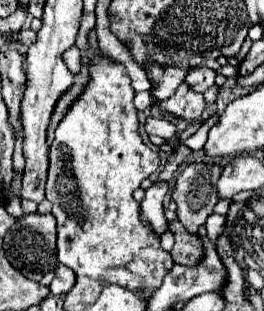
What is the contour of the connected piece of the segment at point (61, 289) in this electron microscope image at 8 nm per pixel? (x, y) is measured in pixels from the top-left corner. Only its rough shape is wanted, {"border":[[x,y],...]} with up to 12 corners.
{"border":[[65,265],[55,267],[51,293],[65,295],[75,285],[75,273]]}

